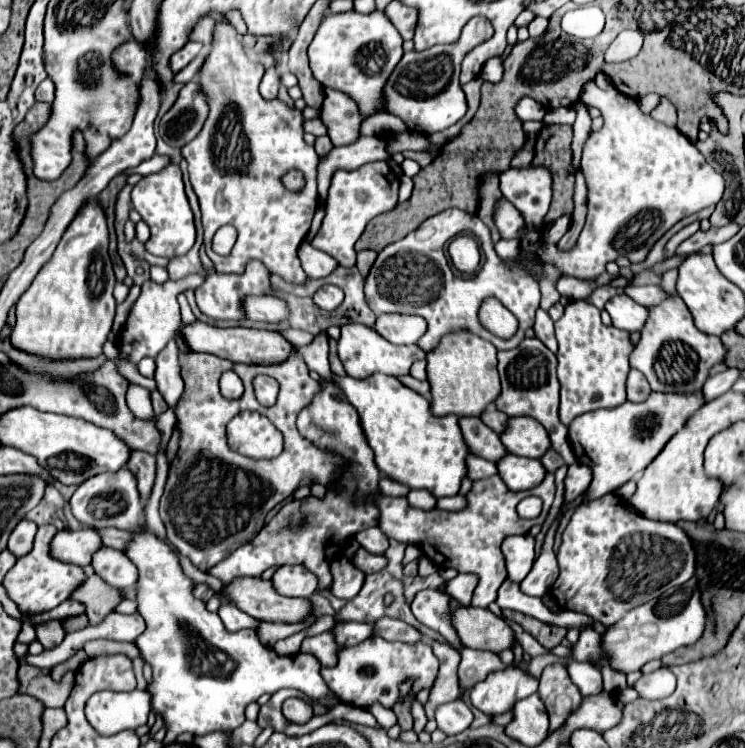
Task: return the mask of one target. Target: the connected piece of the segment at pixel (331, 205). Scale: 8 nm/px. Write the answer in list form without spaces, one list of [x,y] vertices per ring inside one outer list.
[[[372,162],[364,164],[358,170],[336,170],[332,176],[332,184],[328,190],[326,200],[326,216],[322,220],[322,226],[314,240],[310,242],[314,248],[330,254],[340,266],[350,268],[356,262],[356,250],[354,244],[360,238],[362,230],[366,228],[368,220],[374,216],[388,212],[398,202],[398,186],[396,174],[390,170],[388,162]]]

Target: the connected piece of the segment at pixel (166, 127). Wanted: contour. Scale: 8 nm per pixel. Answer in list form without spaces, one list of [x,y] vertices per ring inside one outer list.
[[[196,80],[188,82],[174,106],[160,120],[160,136],[166,144],[182,148],[202,130],[208,118],[208,98]]]

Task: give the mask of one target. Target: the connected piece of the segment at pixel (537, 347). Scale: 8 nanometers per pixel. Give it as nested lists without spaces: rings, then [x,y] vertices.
[[[524,338],[518,348],[498,352],[498,372],[502,380],[502,394],[496,400],[496,408],[510,418],[530,416],[538,420],[550,434],[552,448],[564,458],[566,464],[574,464],[574,452],[568,442],[568,428],[558,420],[558,378],[556,378],[556,356],[538,340]]]

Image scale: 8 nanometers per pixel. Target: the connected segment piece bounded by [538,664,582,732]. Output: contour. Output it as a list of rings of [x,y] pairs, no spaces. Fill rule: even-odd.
[[[550,664],[544,668],[538,694],[550,714],[550,732],[554,732],[554,728],[562,724],[562,718],[566,718],[566,714],[582,700],[578,686],[570,680],[566,664]]]

